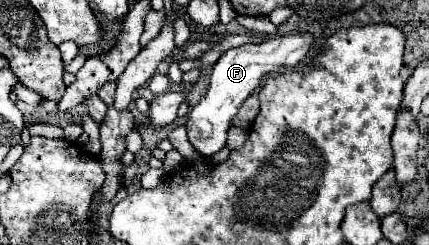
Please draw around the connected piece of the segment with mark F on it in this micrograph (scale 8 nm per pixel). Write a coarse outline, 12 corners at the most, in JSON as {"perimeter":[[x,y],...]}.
{"perimeter":[[310,34],[228,50],[206,96],[188,114],[194,150],[226,144],[236,110],[262,76],[298,66]]}

